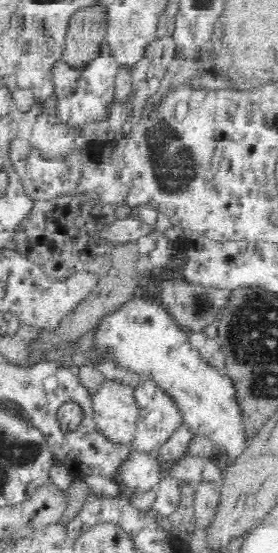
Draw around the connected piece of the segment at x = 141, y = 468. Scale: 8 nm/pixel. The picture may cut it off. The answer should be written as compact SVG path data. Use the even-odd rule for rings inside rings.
M134 452L119 466L115 478L119 483L134 489L136 493L142 493L157 486L162 473L154 454Z

